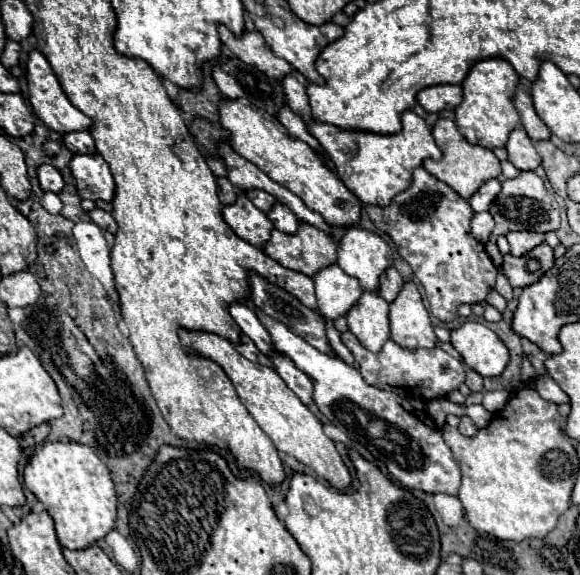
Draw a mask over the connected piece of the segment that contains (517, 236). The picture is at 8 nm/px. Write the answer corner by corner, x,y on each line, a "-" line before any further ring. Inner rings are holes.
514,231
506,235
508,243
510,243
510,253
520,257
526,255
528,251
532,251
534,247
544,243
544,233
538,231

